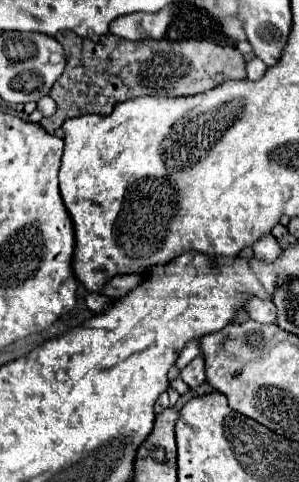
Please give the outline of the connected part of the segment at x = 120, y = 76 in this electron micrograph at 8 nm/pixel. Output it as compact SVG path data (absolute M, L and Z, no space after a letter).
M58 32L54 36L66 54L66 70L54 82L50 96L58 104L58 112L50 118L42 118L40 126L46 132L54 132L62 126L64 120L82 116L82 114L110 114L110 98L114 102L124 102L126 98L140 98L140 96L194 96L206 90L220 86L226 80L242 80L246 78L246 60L234 46L220 46L210 40L144 40L144 42L128 42L114 34L102 36L98 44L90 40L82 40L74 36L74 32Z

